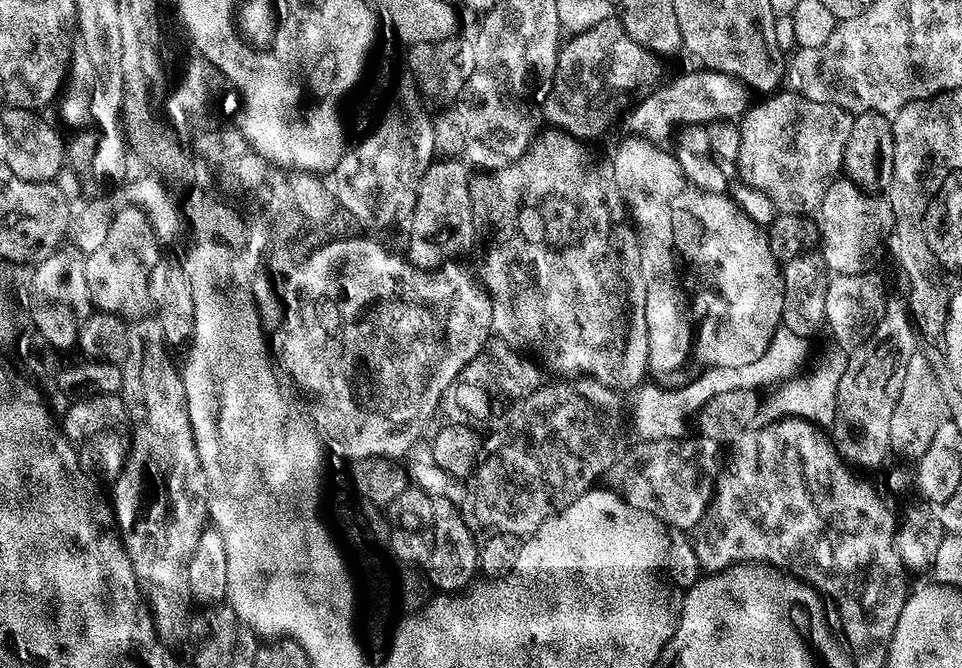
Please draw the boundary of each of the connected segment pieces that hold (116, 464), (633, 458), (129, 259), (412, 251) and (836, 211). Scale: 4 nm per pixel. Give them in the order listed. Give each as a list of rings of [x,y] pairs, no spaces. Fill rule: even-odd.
[[[88,394],[77,399],[63,413],[62,431],[72,443],[85,472],[107,482],[117,480],[122,474],[132,449],[134,424],[127,403],[119,395]]]
[[[672,442],[633,444],[633,448],[625,456],[623,453],[606,473],[606,480],[612,483],[611,491],[634,510],[642,510],[658,518],[669,529],[695,529],[712,498],[714,484],[710,476],[698,465],[687,464],[678,453],[672,452]]]
[[[124,206],[122,210],[120,208],[115,213],[112,225],[107,231],[107,237],[103,240],[103,245],[98,250],[94,250],[93,253],[85,255],[84,258],[86,262],[86,286],[90,289],[93,309],[121,316],[126,322],[145,319],[152,308],[150,282],[157,271],[156,263],[160,260],[160,245],[162,245],[161,241],[148,220],[148,213],[135,206]]]
[[[456,158],[437,159],[420,175],[416,201],[410,213],[412,225],[408,228],[408,252],[406,251],[408,263],[415,268],[439,270],[453,259],[452,251],[460,240],[460,227],[463,226],[464,219],[469,219],[471,211],[471,200],[468,197],[470,172],[458,161]]]
[[[837,178],[826,190],[826,198],[822,198],[818,209],[819,241],[818,252],[824,258],[824,265],[829,273],[838,275],[858,275],[863,272],[871,272],[875,265],[884,256],[884,243],[889,243],[894,232],[892,219],[892,207],[887,199],[871,192],[865,192],[847,178]]]

